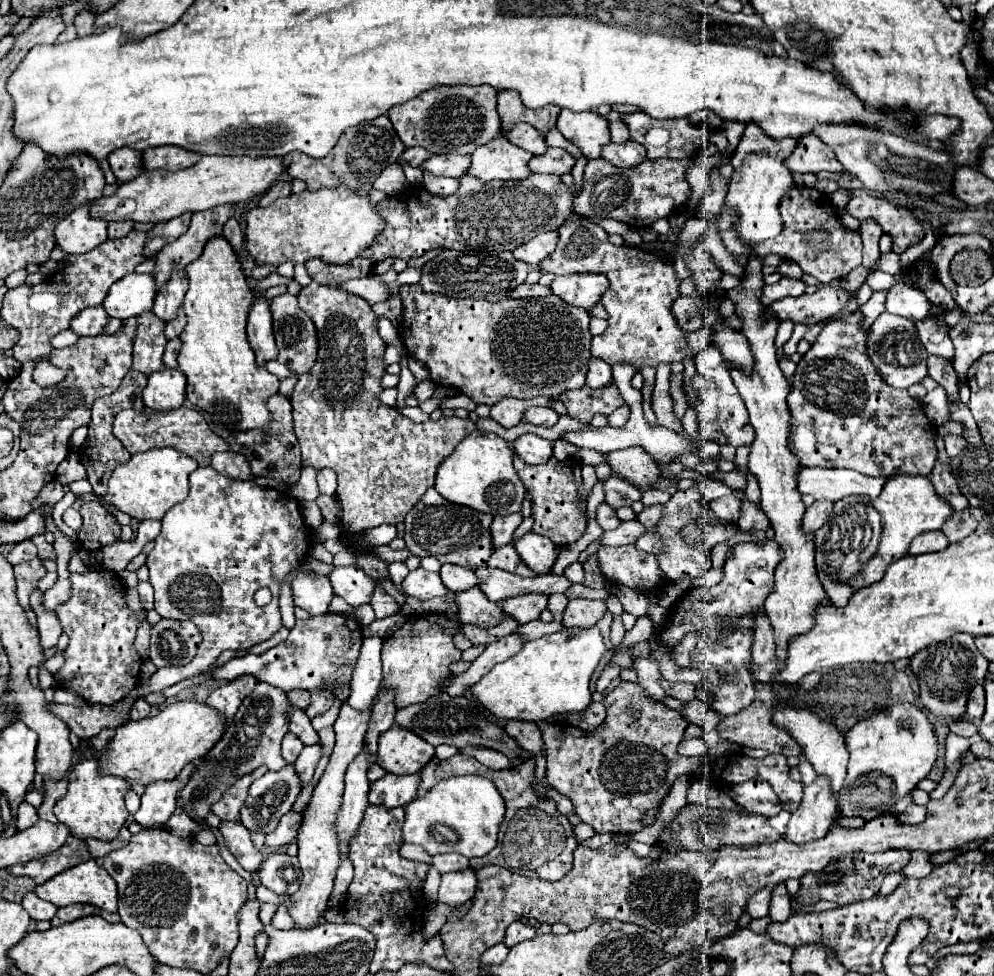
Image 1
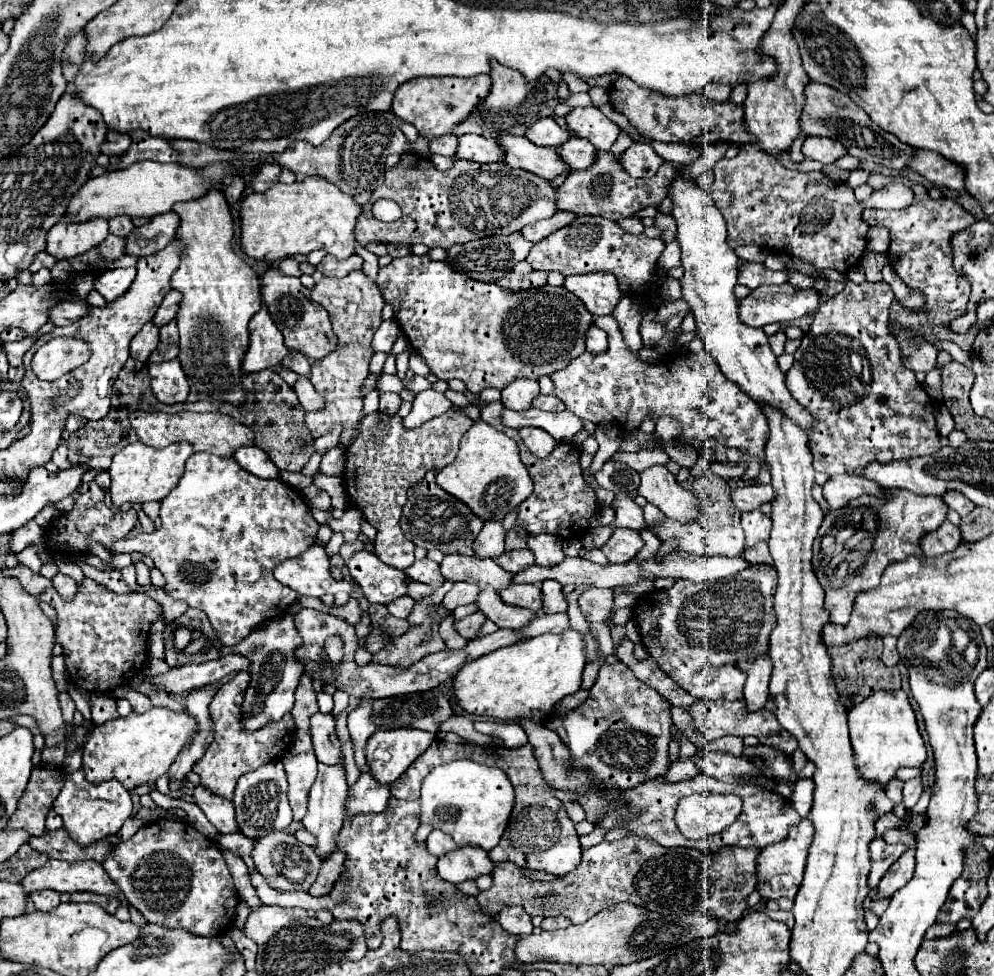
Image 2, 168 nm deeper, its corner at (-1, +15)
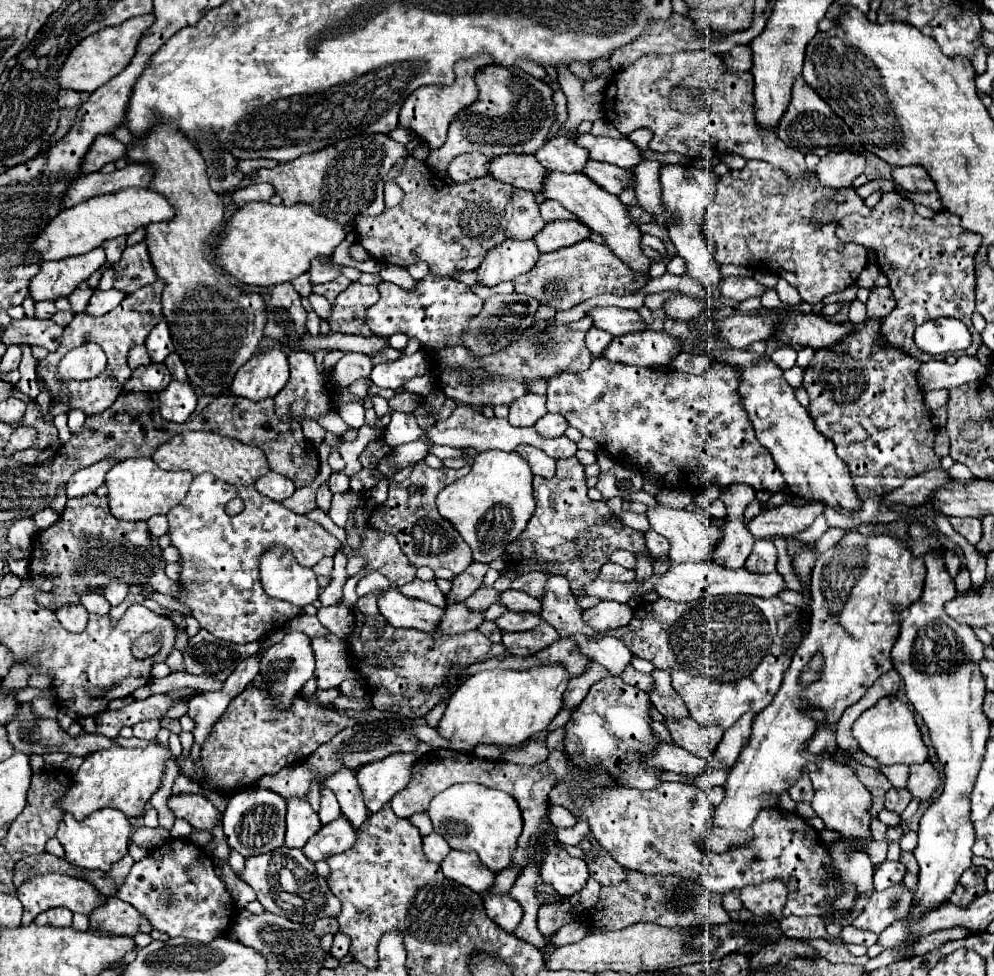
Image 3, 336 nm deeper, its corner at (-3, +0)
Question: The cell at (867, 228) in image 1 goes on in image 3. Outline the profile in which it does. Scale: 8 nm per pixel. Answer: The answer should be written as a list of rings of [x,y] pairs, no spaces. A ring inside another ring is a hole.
[[[873,288],[867,300],[867,316],[885,318],[893,310],[893,298],[889,288]]]

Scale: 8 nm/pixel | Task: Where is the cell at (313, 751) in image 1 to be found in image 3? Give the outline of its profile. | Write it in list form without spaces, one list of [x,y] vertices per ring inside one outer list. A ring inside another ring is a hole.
[[[307,798],[287,800],[287,834],[285,844],[289,848],[303,848],[305,842],[321,830],[317,812],[311,808]]]

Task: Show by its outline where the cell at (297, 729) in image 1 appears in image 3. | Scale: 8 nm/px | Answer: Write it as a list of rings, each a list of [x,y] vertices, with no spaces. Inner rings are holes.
[[[341,766],[337,772],[329,774],[323,780],[323,786],[327,786],[329,790],[335,792],[335,796],[341,804],[341,812],[353,822],[355,828],[359,828],[367,820],[367,808],[363,802],[361,786],[355,778],[355,770]]]

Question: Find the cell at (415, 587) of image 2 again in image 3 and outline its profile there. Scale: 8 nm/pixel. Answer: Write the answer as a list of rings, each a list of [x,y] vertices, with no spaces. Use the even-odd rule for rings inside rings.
[[[463,602],[449,604],[445,608],[443,618],[437,622],[437,626],[435,626],[435,630],[431,634],[435,634],[435,636],[463,634],[463,632],[469,632],[469,630],[479,628],[481,622],[483,622],[483,612],[479,612],[479,614],[469,612]]]

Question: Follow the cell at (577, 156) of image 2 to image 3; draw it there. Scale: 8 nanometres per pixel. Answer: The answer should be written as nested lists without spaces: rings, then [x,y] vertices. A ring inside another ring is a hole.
[[[587,160],[587,164],[583,166],[583,174],[609,194],[619,194],[627,184],[631,184],[627,170],[597,160]]]

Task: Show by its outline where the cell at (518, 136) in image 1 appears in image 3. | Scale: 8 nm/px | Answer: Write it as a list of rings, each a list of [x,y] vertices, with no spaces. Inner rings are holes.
[[[555,136],[555,138],[547,140],[541,150],[537,150],[535,158],[547,170],[581,172],[581,168],[585,166],[585,160],[589,158],[589,152],[585,152],[585,148],[577,146],[567,136]]]

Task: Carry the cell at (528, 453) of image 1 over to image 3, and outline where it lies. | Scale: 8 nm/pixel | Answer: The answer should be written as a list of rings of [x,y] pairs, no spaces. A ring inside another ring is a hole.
[[[521,446],[521,448],[517,448],[517,452],[529,462],[533,474],[539,474],[543,478],[553,478],[553,474],[555,474],[555,460],[549,458],[543,450],[537,450],[533,446]]]

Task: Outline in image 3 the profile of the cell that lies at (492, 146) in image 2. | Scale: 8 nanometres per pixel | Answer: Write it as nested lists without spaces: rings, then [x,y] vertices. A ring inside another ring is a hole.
[[[495,156],[487,166],[491,178],[531,192],[537,192],[537,180],[541,180],[541,172],[545,172],[535,156]]]

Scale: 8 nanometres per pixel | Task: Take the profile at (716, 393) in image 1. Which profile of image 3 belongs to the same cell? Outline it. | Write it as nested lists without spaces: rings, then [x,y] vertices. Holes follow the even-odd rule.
[[[593,358],[593,364],[587,372],[579,372],[579,374],[559,374],[551,380],[547,380],[549,388],[547,388],[547,410],[549,412],[557,412],[561,416],[567,418],[569,426],[577,428],[583,436],[587,438],[595,438],[599,442],[601,448],[605,448],[611,456],[617,458],[619,464],[627,464],[627,466],[637,466],[641,472],[651,470],[657,476],[661,476],[661,480],[667,482],[667,486],[671,488],[683,488],[683,490],[697,490],[697,488],[705,488],[709,484],[749,484],[755,490],[767,490],[771,494],[783,492],[785,490],[785,480],[781,476],[781,470],[777,468],[771,452],[765,452],[765,446],[759,444],[759,440],[755,438],[753,426],[749,424],[749,420],[745,420],[745,412],[741,408],[741,402],[737,400],[737,372],[733,372],[733,368],[729,368],[727,364],[721,362],[711,362],[709,368],[701,374],[701,376],[693,376],[687,372],[675,372],[673,370],[653,370],[653,368],[641,368],[641,366],[631,366],[631,364],[623,364],[623,362],[611,362],[607,358]]]

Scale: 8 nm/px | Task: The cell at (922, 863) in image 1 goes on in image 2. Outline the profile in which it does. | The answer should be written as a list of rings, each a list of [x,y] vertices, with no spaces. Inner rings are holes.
[[[907,849],[899,857],[899,861],[895,861],[895,865],[891,865],[891,869],[883,875],[881,883],[877,885],[877,895],[881,899],[889,899],[897,889],[901,889],[911,881],[913,871],[915,871],[915,851]]]

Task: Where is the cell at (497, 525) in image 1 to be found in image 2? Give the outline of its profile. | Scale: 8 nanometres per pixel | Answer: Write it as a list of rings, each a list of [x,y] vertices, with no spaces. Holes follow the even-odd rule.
[[[487,521],[483,525],[479,537],[475,537],[475,541],[473,541],[473,549],[475,549],[473,557],[477,557],[477,559],[497,557],[499,553],[505,551],[503,539],[505,539],[505,533],[503,533],[501,523],[499,521]]]

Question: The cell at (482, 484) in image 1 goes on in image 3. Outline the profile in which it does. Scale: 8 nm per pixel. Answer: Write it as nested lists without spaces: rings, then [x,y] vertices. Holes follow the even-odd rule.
[[[485,450],[473,458],[473,466],[467,476],[439,492],[437,508],[441,516],[447,518],[471,546],[475,562],[495,560],[505,546],[525,530],[525,524],[535,510],[531,482],[533,474],[523,456],[517,452]]]

